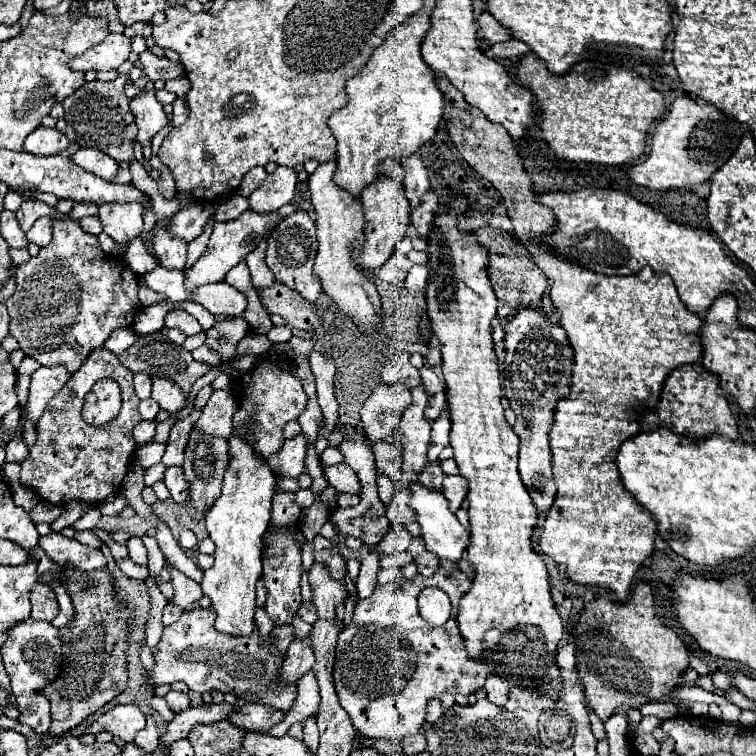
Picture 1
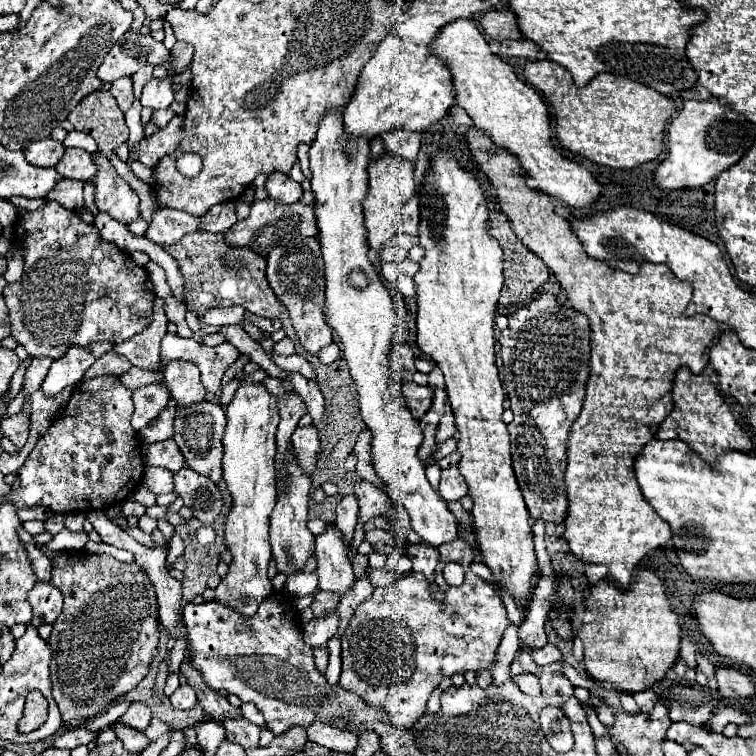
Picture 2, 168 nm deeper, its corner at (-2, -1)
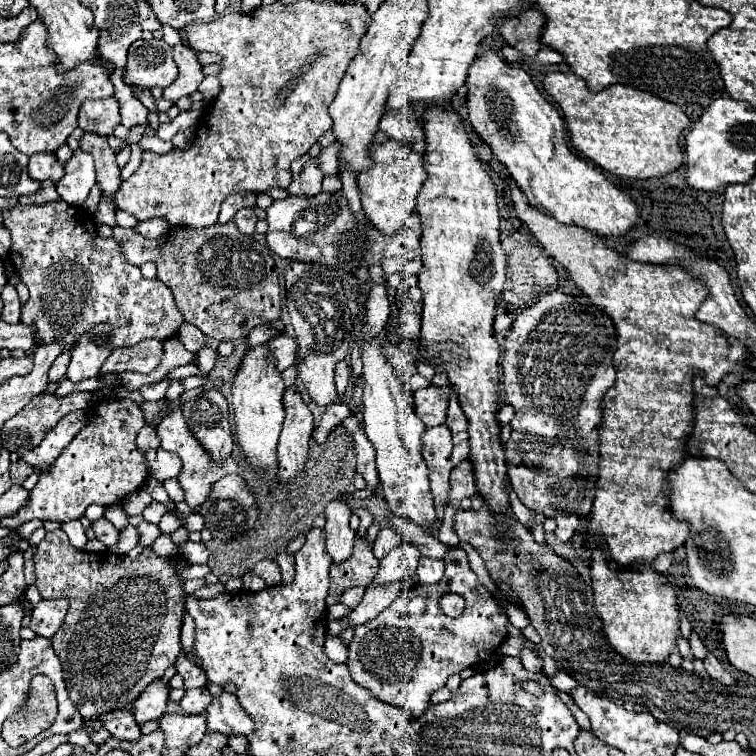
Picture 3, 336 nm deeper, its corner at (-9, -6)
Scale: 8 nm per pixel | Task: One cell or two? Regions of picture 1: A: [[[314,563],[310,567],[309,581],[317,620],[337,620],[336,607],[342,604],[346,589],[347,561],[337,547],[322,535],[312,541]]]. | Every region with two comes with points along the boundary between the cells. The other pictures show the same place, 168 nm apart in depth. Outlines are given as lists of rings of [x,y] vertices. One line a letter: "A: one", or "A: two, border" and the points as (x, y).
A: two, border (314, 563), (319, 562), (332, 578), (344, 585)

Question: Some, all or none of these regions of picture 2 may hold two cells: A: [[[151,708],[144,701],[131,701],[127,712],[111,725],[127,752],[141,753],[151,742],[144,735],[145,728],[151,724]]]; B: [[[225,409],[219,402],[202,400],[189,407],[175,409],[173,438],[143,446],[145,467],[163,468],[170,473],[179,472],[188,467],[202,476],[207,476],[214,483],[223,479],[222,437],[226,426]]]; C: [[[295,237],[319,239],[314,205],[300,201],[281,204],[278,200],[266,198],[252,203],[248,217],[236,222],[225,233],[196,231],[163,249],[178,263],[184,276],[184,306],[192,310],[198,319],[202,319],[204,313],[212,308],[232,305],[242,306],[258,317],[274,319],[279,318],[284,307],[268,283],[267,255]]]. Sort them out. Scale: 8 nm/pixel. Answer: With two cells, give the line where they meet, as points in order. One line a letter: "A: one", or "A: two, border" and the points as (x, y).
A: two, border (119, 721), (131, 727), (143, 731)
B: two, border (173, 438), (184, 458), (185, 466)
C: two, border (225, 233), (224, 239), (228, 243), (250, 246), (256, 252), (266, 257)

